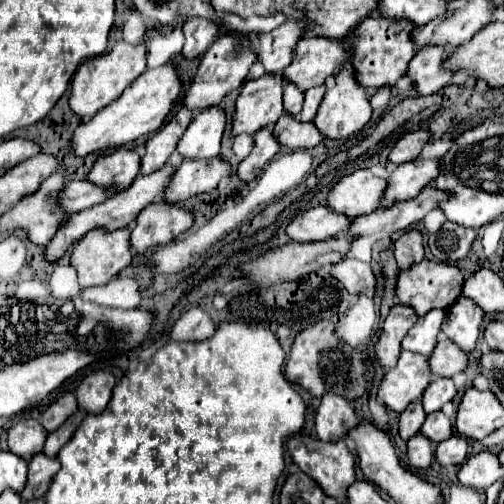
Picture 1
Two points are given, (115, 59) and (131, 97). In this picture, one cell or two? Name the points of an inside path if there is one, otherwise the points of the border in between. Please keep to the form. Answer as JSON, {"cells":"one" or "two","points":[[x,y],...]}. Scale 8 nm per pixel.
{"cells":"two","points":[[112,102],[119,98],[120,94],[126,88],[129,88],[138,76],[142,75],[142,72]]}

